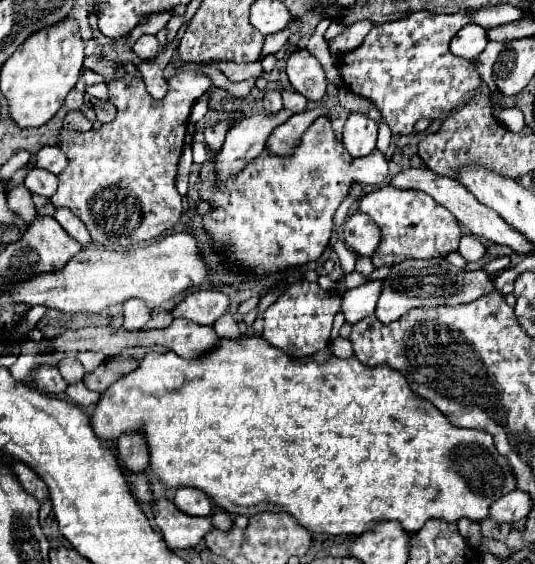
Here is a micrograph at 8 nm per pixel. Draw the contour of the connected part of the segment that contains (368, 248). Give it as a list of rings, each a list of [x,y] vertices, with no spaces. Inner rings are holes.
[[[359,210],[345,220],[343,234],[345,234],[345,244],[355,254],[371,256],[375,252],[375,246],[379,246],[379,228],[375,226],[375,222],[371,222],[371,216]]]

